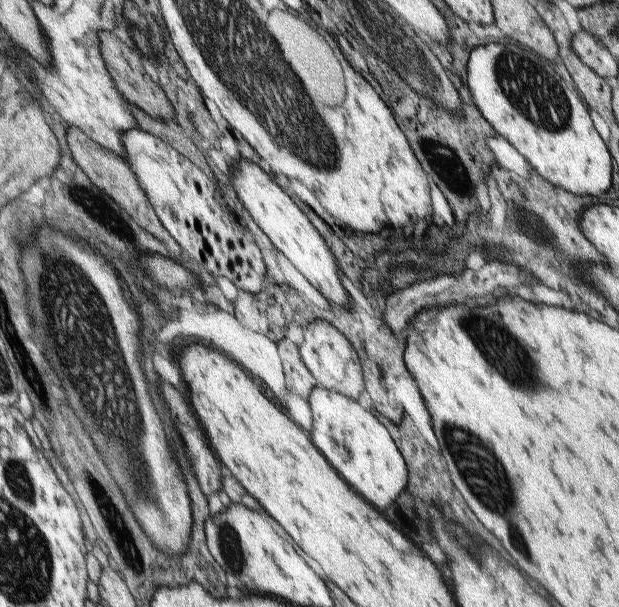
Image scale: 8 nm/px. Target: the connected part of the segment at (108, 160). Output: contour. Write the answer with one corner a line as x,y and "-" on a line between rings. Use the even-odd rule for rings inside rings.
70,127
68,142
74,159
83,168
87,183
92,182
101,192
108,194
125,212
129,212
133,216
133,220
141,228
152,234
158,241
164,242
169,247
171,256
174,259
181,258
183,256
181,246
171,236
171,233
167,232
165,225
159,220
157,213
154,211
154,205
151,204
150,197
146,195
137,174
125,157
114,153
111,149
103,148
92,137
88,137
83,132
83,129
79,127

